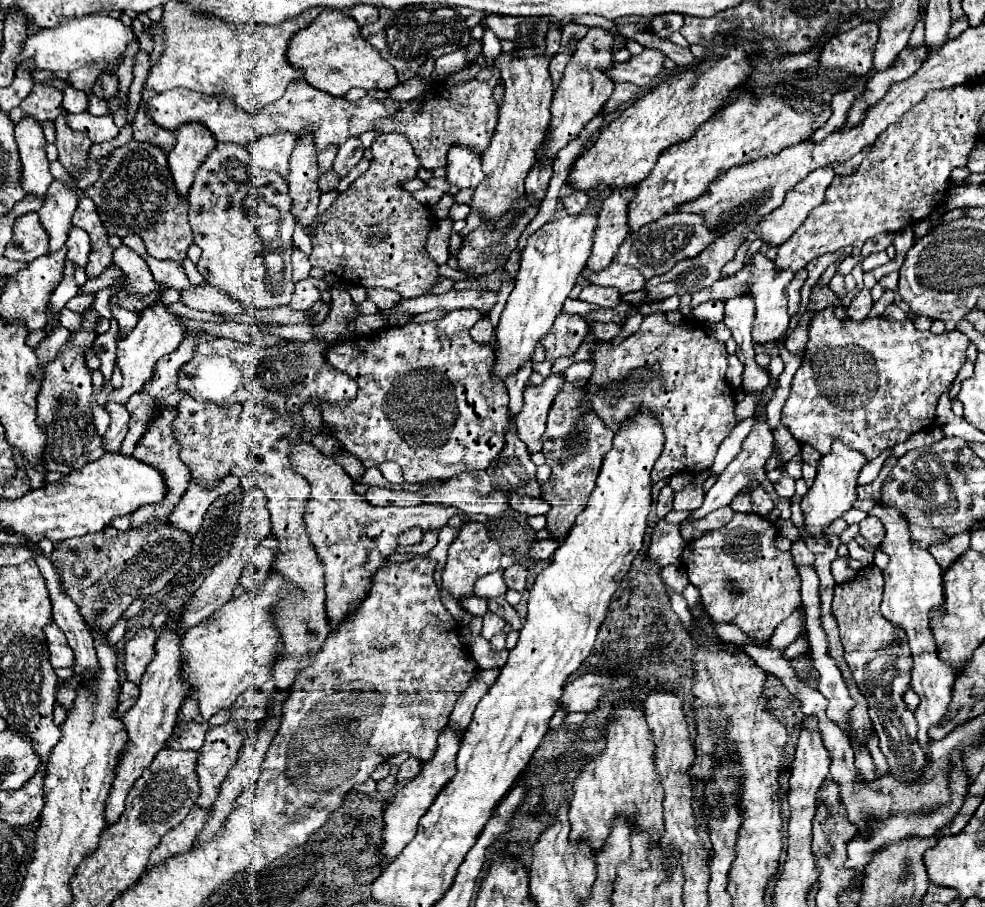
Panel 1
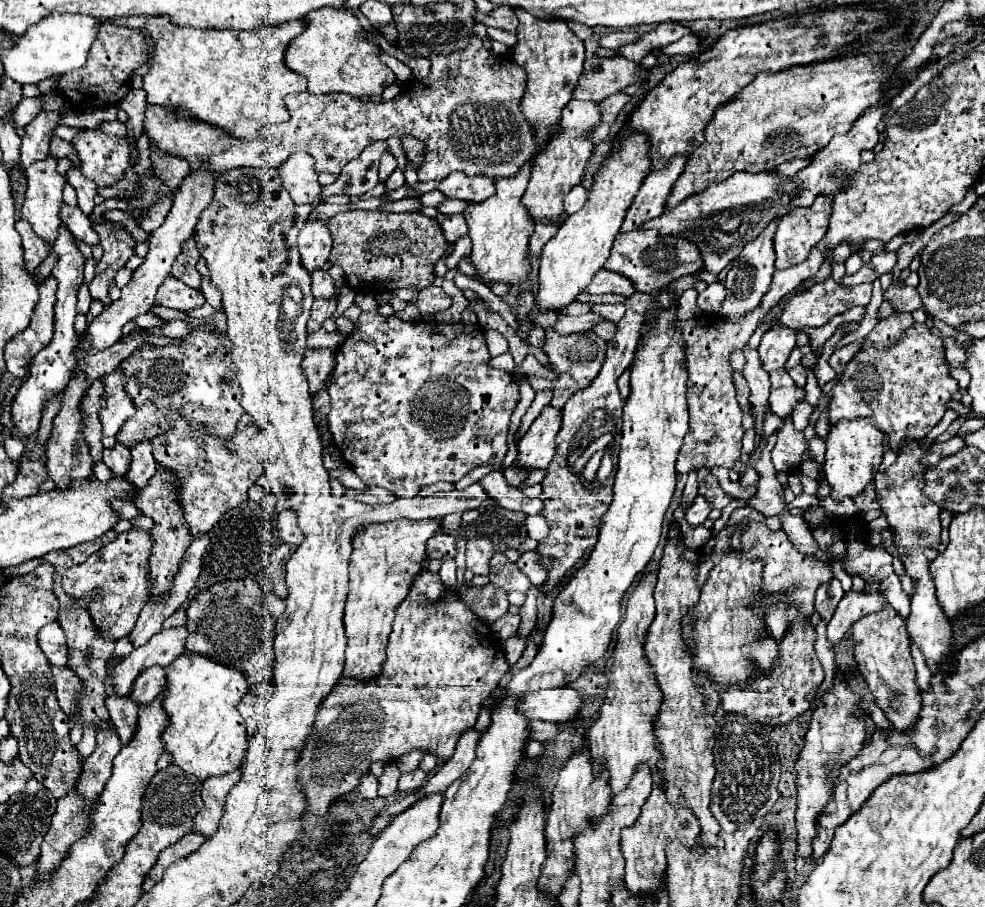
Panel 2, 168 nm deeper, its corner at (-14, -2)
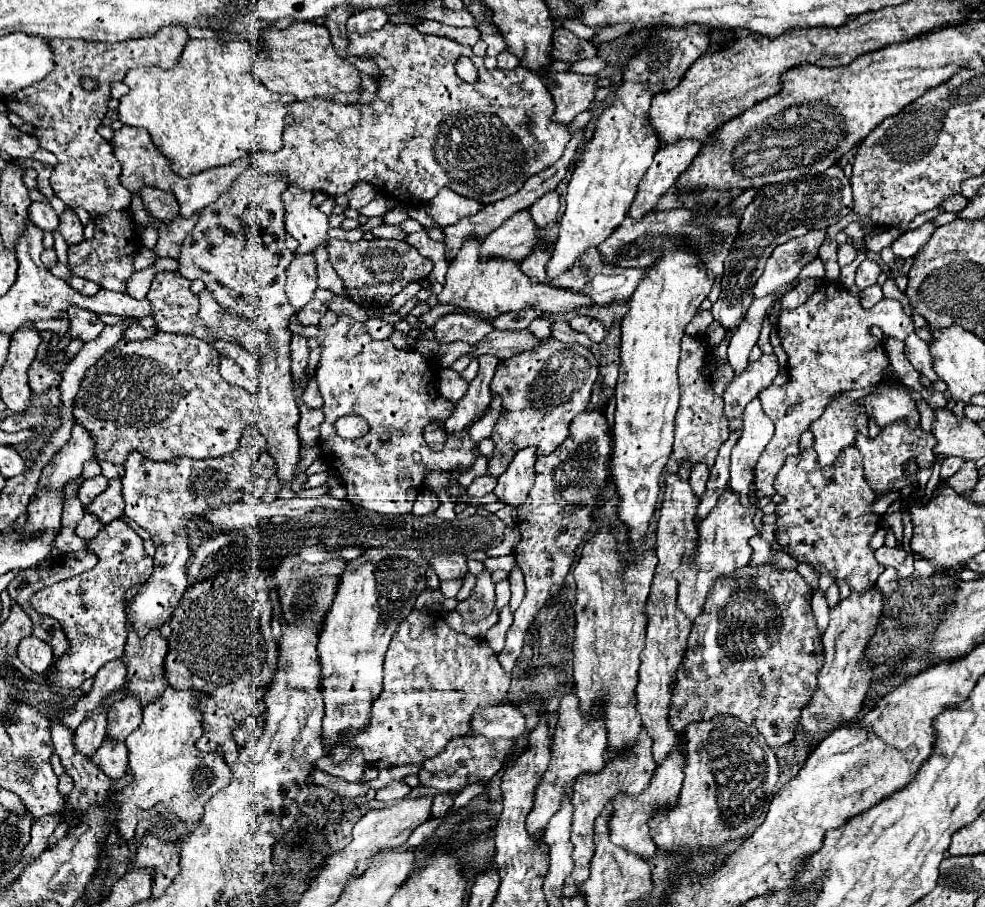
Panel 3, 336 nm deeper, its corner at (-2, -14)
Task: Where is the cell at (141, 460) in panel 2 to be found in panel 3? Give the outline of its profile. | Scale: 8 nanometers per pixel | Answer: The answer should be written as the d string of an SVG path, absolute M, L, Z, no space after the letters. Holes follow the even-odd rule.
M116 476L110 480L108 488L94 498L94 502L86 508L86 512L96 514L104 524L112 522L114 518L124 516L124 502L122 502L122 478Z

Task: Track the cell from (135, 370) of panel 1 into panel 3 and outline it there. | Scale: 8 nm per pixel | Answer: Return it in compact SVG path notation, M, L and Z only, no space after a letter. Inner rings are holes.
M74 422L72 438L56 452L52 462L42 470L38 490L64 488L70 480L82 474L82 466L88 460L94 460L94 438L90 438L84 426L78 426Z

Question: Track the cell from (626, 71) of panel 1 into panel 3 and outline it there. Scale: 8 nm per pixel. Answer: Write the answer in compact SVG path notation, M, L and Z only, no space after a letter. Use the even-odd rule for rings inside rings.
M552 72L550 94L556 104L556 122L570 124L580 112L588 110L596 102L598 76L586 76L576 72Z

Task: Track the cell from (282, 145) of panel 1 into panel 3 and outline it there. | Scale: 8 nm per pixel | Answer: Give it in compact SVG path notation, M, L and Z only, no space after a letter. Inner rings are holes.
M288 188L282 192L282 204L284 204L284 226L286 232L300 242L296 252L314 252L318 244L326 244L328 240L328 216L322 214L314 204L312 204L312 194L304 194L300 188Z

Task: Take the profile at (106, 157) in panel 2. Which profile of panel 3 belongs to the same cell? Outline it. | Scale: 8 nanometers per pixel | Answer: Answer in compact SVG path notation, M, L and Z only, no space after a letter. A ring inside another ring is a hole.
M180 26L162 28L154 38L128 39L120 44L96 44L86 40L52 40L56 68L48 78L4 98L8 110L20 114L24 122L36 126L36 136L40 138L40 146L58 156L58 166L54 166L50 184L68 206L82 206L90 212L90 216L104 216L112 210L126 210L130 206L132 194L126 194L126 188L118 182L118 174L122 166L114 158L114 150L110 150L110 142L106 142L96 128L108 112L111 99L110 86L116 80L124 80L130 68L138 66L160 66L172 68L182 48L188 40L188 32ZM82 78L94 78L96 90L76 90L76 84Z

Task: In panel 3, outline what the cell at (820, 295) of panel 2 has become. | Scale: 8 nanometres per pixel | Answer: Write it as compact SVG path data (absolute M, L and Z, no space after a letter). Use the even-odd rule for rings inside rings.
M824 284L816 294L812 294L810 296L810 300L808 302L804 302L802 306L798 306L796 310L782 310L780 312L780 318L778 318L778 336L780 336L780 340L782 340L782 346L784 346L784 350L786 350L786 354L788 354L788 376L790 376L790 384L786 384L786 386L775 386L771 385L766 388L766 390L762 390L758 396L760 396L760 402L762 402L762 408L764 408L764 412L766 412L766 416L774 422L774 426L776 426L776 432L774 432L774 438L770 440L770 444L766 446L766 450L762 452L762 456L760 456L760 460L758 460L758 464L756 464L756 496L758 498L764 498L764 496L774 496L776 494L776 488L774 488L774 478L776 478L776 474L778 474L778 470L782 468L782 464L784 464L784 460L788 458L788 456L798 456L800 454L800 450L798 450L798 440L800 440L800 436L802 436L802 432L804 430L808 430L810 428L810 424L818 418L818 416L822 416L822 412L824 412L824 408L828 406L828 398L834 394L834 392L838 392L838 390L848 390L848 388L868 388L870 384L874 384L874 382L880 382L886 374L888 374L888 368L890 368L890 360L888 360L888 354L876 354L876 348L872 348L872 344L874 344L874 336L870 336L870 326L874 326L874 324L880 324L882 320L910 320L910 324L912 324L912 318L904 312L904 306L898 302L898 300L890 300L890 298L882 298L876 306L872 306L872 308L864 308L862 304L860 304L860 300L856 298L856 296L852 296L848 290L844 290L842 286L834 286L834 284ZM828 290L836 290L836 296L834 294L828 294ZM820 294L820 302L818 302L818 308L816 308L816 296Z

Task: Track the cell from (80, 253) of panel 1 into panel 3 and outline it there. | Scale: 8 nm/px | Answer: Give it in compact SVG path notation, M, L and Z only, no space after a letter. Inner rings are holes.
M32 202L28 208L28 214L36 226L40 226L44 232L58 232L58 214L54 208L46 202Z

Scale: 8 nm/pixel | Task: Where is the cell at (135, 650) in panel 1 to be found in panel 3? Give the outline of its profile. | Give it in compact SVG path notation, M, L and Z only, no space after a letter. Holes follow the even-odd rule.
M126 696L116 702L108 712L108 730L106 736L110 740L126 740L142 722L142 704L138 698Z

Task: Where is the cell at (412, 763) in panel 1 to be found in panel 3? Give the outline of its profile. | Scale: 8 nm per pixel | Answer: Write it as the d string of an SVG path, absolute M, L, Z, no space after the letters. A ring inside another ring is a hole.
M390 782L388 786L376 792L376 800L396 802L396 800L404 800L408 794L410 794L410 786L406 782Z

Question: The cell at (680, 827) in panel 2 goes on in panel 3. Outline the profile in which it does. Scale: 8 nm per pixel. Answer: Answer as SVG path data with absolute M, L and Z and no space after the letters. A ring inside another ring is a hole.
M678 752L670 754L664 760L664 764L658 768L658 772L654 774L650 786L640 796L636 796L636 798L618 796L614 800L614 816L610 820L610 840L616 846L622 846L628 852L634 852L644 860L650 860L656 854L656 844L650 838L648 820L652 818L654 810L662 810L662 806L674 806L674 802L678 800L678 790L682 788L682 780L684 780L684 772L682 772L684 762L686 760Z

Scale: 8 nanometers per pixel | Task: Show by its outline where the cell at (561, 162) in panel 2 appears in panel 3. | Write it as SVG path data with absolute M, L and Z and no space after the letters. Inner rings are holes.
M522 210L508 218L498 230L490 232L482 240L482 258L506 258L524 260L538 242L538 226L530 216L530 210Z

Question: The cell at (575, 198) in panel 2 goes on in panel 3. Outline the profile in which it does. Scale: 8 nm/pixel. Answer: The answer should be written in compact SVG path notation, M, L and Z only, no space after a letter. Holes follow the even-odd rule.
M550 192L550 194L544 194L540 200L536 200L530 206L530 212L532 212L534 222L540 228L546 228L546 224L550 224L552 220L556 220L558 208L560 208L560 198L558 198L556 192Z

